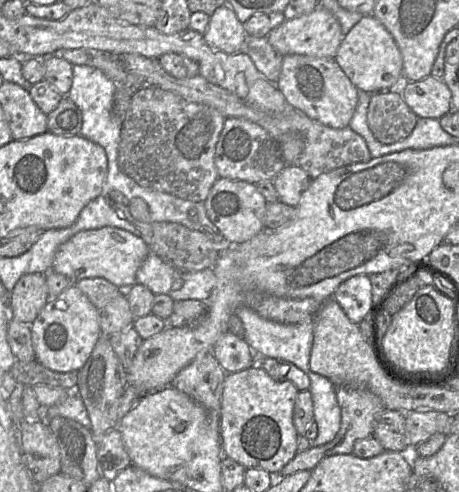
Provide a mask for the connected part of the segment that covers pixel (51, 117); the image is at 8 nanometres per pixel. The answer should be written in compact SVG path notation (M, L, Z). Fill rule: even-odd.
M63 96L58 106L47 114L47 129L59 136L80 135L83 118L80 109L67 96Z

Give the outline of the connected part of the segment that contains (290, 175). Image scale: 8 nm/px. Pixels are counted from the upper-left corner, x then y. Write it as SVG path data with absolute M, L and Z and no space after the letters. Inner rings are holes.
M286 165L274 178L273 185L278 193L279 201L296 207L303 192L311 183L309 175L297 165Z

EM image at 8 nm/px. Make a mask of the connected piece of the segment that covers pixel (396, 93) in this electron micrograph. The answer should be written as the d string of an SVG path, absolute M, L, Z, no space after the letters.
M400 86L371 95L367 123L374 137L390 145L406 139L416 126L418 117L407 106Z

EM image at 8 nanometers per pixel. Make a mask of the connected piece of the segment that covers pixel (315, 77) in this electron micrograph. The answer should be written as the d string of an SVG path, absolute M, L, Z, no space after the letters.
M298 54L284 55L280 76L275 85L294 109L335 129L349 126L358 104L359 90L332 58Z

